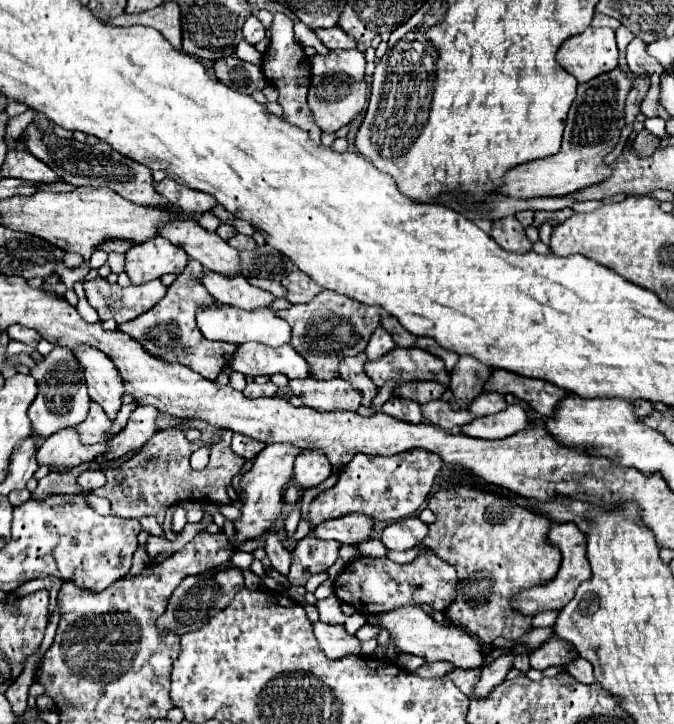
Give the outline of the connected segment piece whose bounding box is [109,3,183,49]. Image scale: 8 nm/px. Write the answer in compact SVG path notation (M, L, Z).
M161 3L159 7L137 13L137 15L127 15L121 13L119 17L109 19L111 25L149 25L157 31L163 33L163 37L175 47L181 49L181 9L177 3Z

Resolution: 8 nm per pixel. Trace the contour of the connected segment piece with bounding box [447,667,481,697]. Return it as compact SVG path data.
M475 667L475 669L455 669L453 673L447 673L447 675L469 697L473 693L473 687L477 685L477 679L481 677L481 667Z

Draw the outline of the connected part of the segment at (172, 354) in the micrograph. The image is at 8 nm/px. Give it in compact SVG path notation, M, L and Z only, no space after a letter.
M191 259L187 263L185 271L181 275L177 275L173 285L167 289L167 295L155 307L151 307L145 315L141 315L141 317L137 317L133 321L127 321L127 323L119 325L119 329L123 333L131 335L133 339L137 339L151 355L161 357L161 359L165 359L169 363L181 363L181 365L197 371L205 379L213 381L213 379L217 379L221 369L229 365L229 359L235 353L237 345L225 343L225 341L209 341L209 339L205 339L201 335L197 323L195 323L197 309L201 309L201 307L217 307L217 301L201 285L203 275L205 275L203 265Z

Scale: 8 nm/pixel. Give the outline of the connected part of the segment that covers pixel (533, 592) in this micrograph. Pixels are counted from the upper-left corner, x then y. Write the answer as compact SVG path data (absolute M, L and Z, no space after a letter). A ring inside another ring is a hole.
M553 523L547 539L563 553L563 567L559 569L555 579L547 583L547 589L529 589L529 591L521 591L521 595L517 595L513 607L525 615L537 615L539 611L547 611L547 609L563 609L573 599L577 587L591 577L591 567L585 557L585 535L579 531L577 525Z

